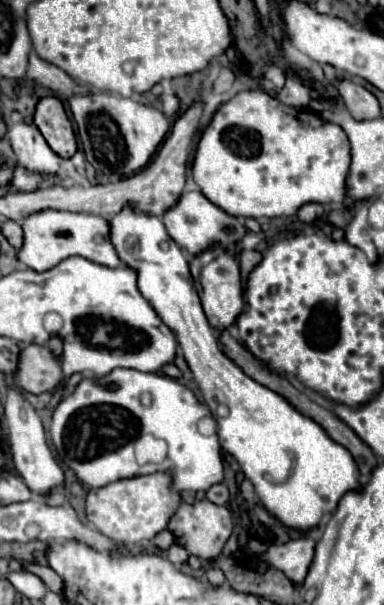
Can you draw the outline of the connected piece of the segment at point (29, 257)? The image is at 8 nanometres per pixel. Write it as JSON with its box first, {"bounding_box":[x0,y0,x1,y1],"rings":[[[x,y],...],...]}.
{"bounding_box":[17,208,123,272],"rings":[[[47,208],[25,216],[21,220],[21,228],[23,228],[23,246],[17,250],[17,260],[35,272],[47,272],[55,268],[61,260],[71,256],[81,256],[107,268],[123,266],[117,254],[113,254],[113,246],[109,242],[109,222],[101,216]]]}

